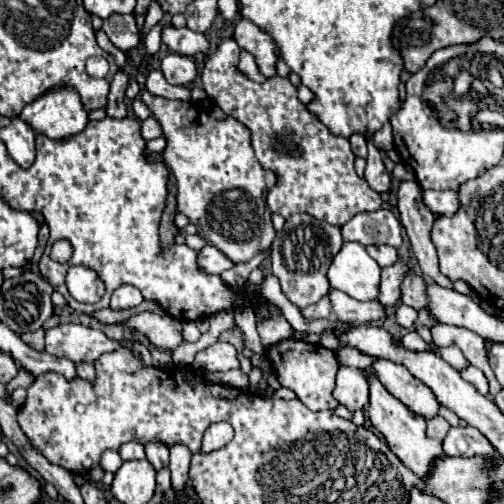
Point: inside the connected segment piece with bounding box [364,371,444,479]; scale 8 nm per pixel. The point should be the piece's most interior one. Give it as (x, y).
(405, 432)

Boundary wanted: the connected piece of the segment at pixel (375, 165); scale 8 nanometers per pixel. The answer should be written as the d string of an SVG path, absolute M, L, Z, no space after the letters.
M370 141L368 143L368 157L366 157L366 173L364 173L364 177L366 177L368 185L378 193L384 193L384 191L390 189L390 175L384 169L382 157L384 157L384 153L380 149L376 149L372 145L372 141Z

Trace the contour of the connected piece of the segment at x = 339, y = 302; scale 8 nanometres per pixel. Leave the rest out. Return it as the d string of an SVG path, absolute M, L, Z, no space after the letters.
M332 289L330 297L332 297L334 315L340 321L354 323L354 325L366 325L366 323L386 319L386 307L380 301L362 303L362 301L356 301L356 299L348 297L346 293L340 293L338 289Z

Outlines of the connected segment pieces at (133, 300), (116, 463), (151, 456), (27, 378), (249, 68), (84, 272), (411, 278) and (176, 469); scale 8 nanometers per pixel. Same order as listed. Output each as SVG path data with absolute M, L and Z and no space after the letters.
M122 285L112 293L112 301L110 301L110 309L114 311L122 311L122 309L132 309L138 307L144 301L142 293L132 287L132 285Z
M106 450L102 453L100 467L104 471L117 471L120 465L122 465L122 459L120 459L118 451Z
M160 441L146 443L146 459L154 465L154 469L162 469L168 465L168 445Z
M20 369L20 371L18 371L18 375L16 375L16 377L14 377L8 385L6 385L6 389L8 389L8 393L12 393L17 387L27 389L32 384L34 379L35 378L30 373L24 369Z
M246 49L240 51L240 65L238 65L238 69L240 69L248 79L252 79L252 81L256 81L256 83L260 83L260 81L266 79L266 77L260 73L260 69L258 69L256 57L254 57L250 51L246 51Z
M70 265L66 275L70 295L80 303L96 303L104 295L104 281L86 265Z
M408 273L408 277L404 279L404 285L402 285L402 297L400 299L402 299L404 305L414 307L416 311L420 311L420 309L428 311L428 297L426 297L424 277Z
M174 443L170 447L170 471L172 471L172 487L184 489L188 481L188 469L190 469L192 453L184 443Z

